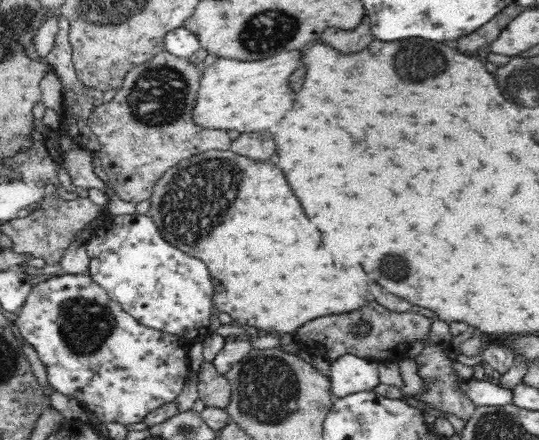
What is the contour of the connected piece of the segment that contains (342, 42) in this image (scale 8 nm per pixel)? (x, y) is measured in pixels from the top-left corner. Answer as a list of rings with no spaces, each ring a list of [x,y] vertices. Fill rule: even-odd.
[[[364,19],[362,25],[358,25],[354,31],[342,31],[342,29],[330,27],[320,35],[320,41],[334,47],[340,53],[356,53],[356,51],[362,51],[364,47],[368,47],[368,43],[374,41],[374,37]]]

